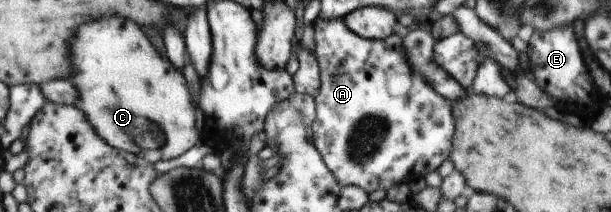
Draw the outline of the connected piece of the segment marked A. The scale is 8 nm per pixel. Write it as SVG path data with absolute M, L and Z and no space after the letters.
M317 17L313 23L313 40L314 48L311 52L315 57L318 64L318 71L320 76L320 87L317 96L314 98L316 103L316 120L313 122L312 128L312 143L317 148L320 155L323 157L324 163L328 168L333 168L333 176L339 182L341 187L353 185L361 188L367 194L373 191L384 190L399 186L399 184L408 184L409 180L417 180L417 178L424 178L429 172L437 170L437 166L449 156L449 150L452 150L453 134L453 117L452 109L450 108L450 100L439 96L436 92L432 91L430 85L425 82L415 73L408 62L406 61L402 46L401 39L397 35L388 36L384 39L366 39L357 36L345 23L343 19L332 18L325 20Z

